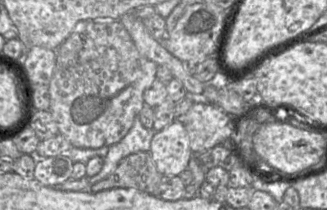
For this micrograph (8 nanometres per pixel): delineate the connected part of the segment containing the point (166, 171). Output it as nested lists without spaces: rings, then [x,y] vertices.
[[[173,122],[155,131],[149,153],[157,170],[164,176],[179,176],[188,169],[193,152],[183,123]]]

